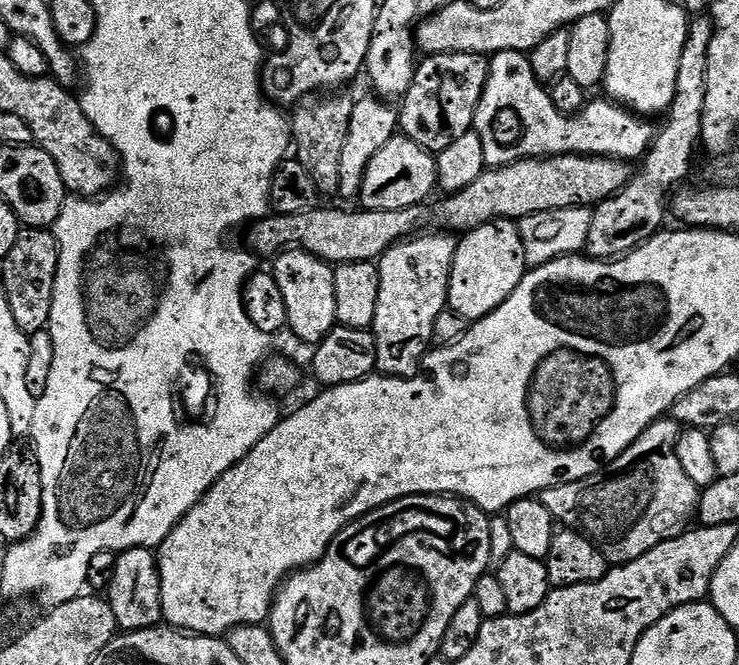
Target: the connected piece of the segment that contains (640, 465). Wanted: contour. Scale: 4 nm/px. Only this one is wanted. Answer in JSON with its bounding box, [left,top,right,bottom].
[538,418,701,565]

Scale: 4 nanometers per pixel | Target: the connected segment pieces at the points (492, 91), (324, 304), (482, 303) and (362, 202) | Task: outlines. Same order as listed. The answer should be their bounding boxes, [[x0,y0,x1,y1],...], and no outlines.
[[474,52,654,168],[274,248,338,346],[447,220,527,322],[358,134,437,210]]

